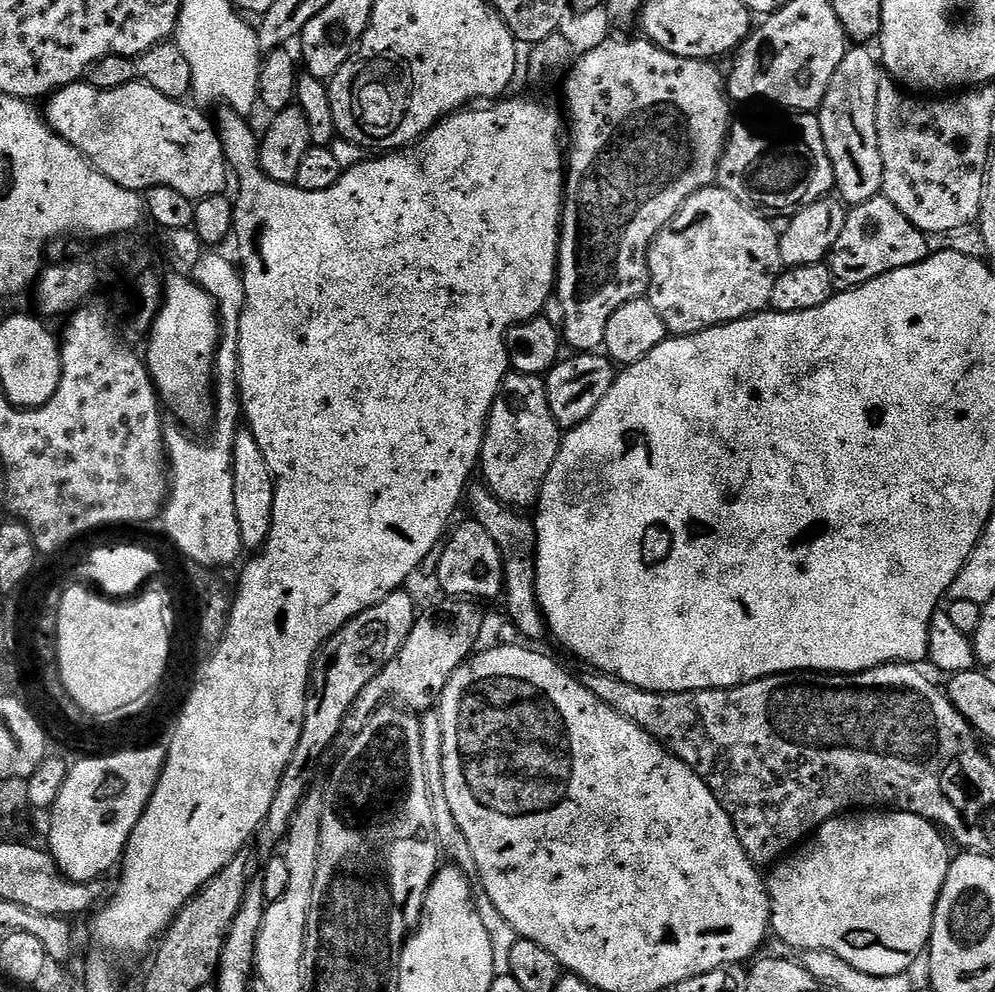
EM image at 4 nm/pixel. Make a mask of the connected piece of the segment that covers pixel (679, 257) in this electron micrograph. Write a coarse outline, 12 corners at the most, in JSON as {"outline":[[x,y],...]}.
{"outline":[[719,186],[652,241],[646,298],[672,336],[769,307],[769,217]]}

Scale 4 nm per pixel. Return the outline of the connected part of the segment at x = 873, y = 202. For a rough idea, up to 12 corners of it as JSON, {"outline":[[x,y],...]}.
{"outline":[[882,194],[849,207],[826,261],[865,284],[930,255]]}

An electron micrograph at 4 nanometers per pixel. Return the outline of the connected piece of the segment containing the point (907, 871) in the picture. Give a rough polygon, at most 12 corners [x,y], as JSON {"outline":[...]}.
{"outline":[[909,812],[835,816],[771,869],[771,931],[862,974],[925,955],[950,863]]}

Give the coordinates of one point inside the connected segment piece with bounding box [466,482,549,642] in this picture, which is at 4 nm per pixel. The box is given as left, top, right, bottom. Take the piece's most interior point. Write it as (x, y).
(515, 536)

